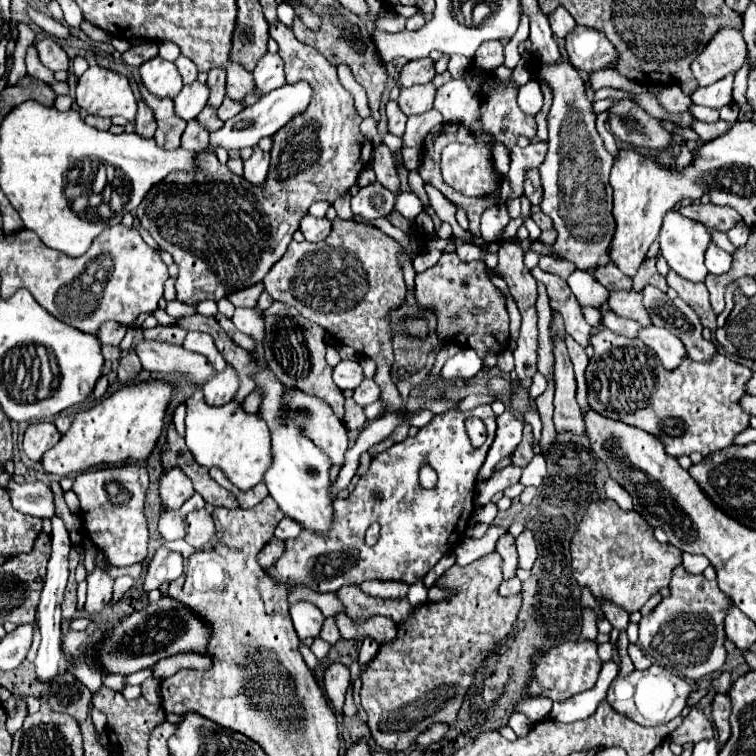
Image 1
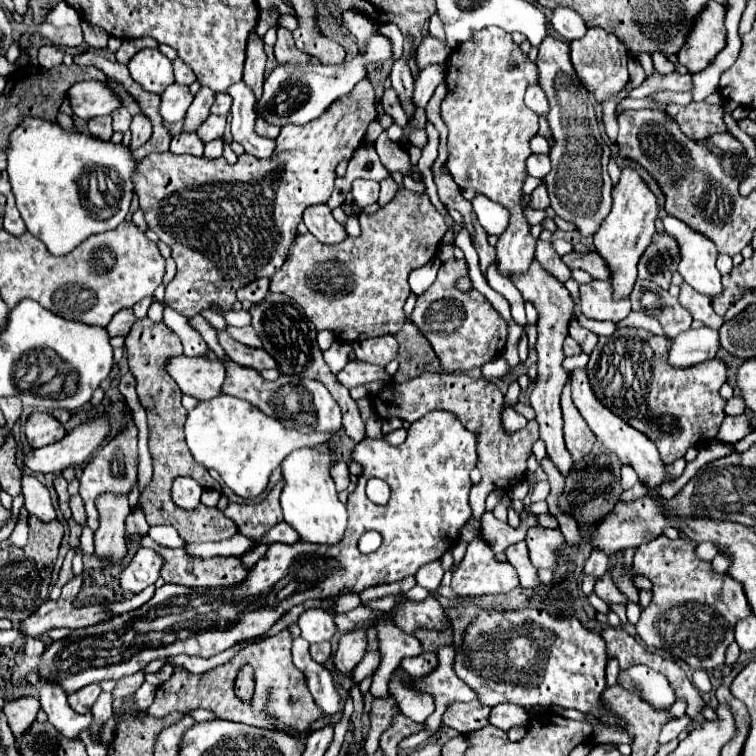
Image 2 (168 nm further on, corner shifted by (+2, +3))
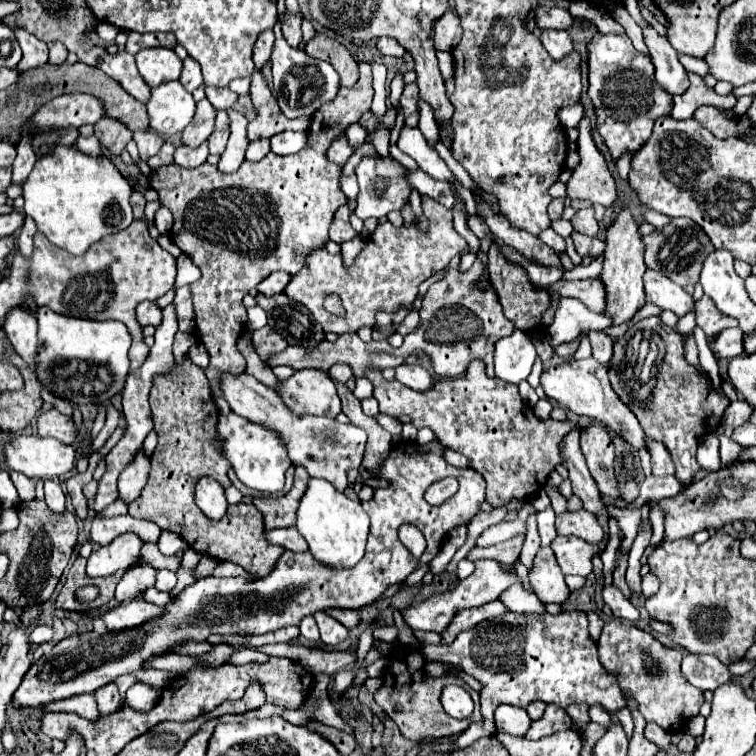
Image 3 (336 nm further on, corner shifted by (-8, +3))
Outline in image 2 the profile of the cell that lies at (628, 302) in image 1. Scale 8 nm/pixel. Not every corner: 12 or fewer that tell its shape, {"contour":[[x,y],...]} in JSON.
{"contour":[[610,281],[580,285],[588,319],[620,323],[630,299],[614,299]]}

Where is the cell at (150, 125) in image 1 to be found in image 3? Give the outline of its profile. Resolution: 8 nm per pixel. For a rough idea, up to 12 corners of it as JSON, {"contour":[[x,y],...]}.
{"contour":[[138,131],[132,139],[142,161],[160,151],[164,139],[152,131]]}

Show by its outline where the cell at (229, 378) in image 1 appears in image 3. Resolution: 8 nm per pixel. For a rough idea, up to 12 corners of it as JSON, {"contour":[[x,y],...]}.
{"contour":[[320,369],[282,381],[284,403],[300,415],[336,419],[334,381]]}

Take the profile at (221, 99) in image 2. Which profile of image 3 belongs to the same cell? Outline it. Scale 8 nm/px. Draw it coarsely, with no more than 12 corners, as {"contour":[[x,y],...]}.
{"contour":[[204,87],[216,109],[228,109],[236,93],[228,87]]}

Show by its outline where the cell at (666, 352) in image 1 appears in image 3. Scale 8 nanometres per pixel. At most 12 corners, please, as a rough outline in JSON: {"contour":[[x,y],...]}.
{"contour":[[724,329],[712,351],[722,359],[744,355],[744,331]]}

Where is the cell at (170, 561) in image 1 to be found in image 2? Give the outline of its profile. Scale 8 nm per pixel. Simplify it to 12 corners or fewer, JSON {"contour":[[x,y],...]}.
{"contour":[[142,547],[120,575],[120,585],[140,593],[156,583],[162,555]]}

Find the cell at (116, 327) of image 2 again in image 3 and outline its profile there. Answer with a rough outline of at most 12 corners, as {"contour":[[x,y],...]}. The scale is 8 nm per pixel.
{"contour":[[142,301],[136,309],[142,325],[158,327],[162,309],[156,301]]}

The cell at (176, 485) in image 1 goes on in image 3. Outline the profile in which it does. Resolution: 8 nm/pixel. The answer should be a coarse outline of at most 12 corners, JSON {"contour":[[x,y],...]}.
{"contour":[[212,477],[198,481],[196,503],[210,519],[228,509],[224,487]]}

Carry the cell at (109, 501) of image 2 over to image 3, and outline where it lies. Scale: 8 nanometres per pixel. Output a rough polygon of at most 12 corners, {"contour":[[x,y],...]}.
{"contour":[[138,457],[118,479],[120,499],[132,503],[144,489],[150,457]]}

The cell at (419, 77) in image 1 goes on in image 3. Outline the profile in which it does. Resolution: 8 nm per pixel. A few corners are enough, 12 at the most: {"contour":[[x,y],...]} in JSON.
{"contour":[[456,9],[434,25],[434,47],[452,51],[462,37]]}

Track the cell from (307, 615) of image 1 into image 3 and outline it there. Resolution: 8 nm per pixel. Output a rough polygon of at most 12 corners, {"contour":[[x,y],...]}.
{"contour":[[324,611],[314,613],[320,639],[338,645],[348,637],[348,629]]}

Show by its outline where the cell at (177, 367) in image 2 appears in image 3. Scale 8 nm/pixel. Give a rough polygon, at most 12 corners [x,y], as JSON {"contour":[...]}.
{"contour":[[224,375],[234,413],[286,441],[290,461],[340,493],[366,431],[296,415],[274,389]]}

